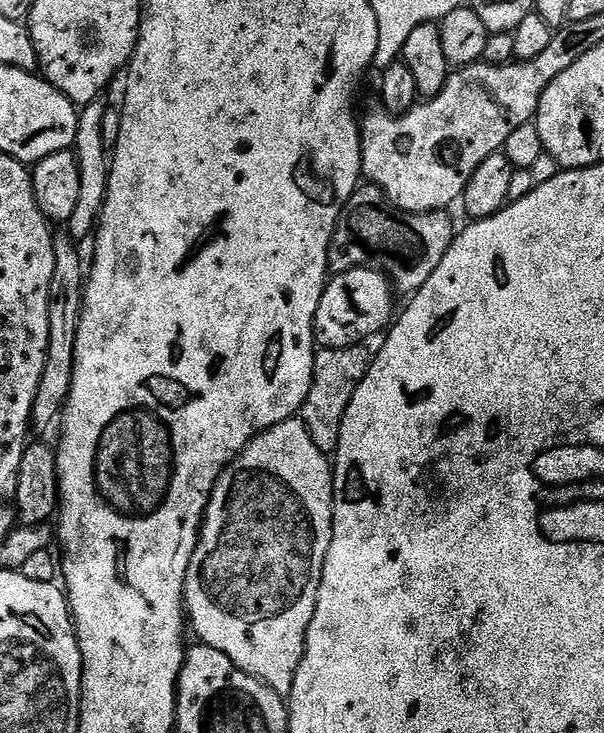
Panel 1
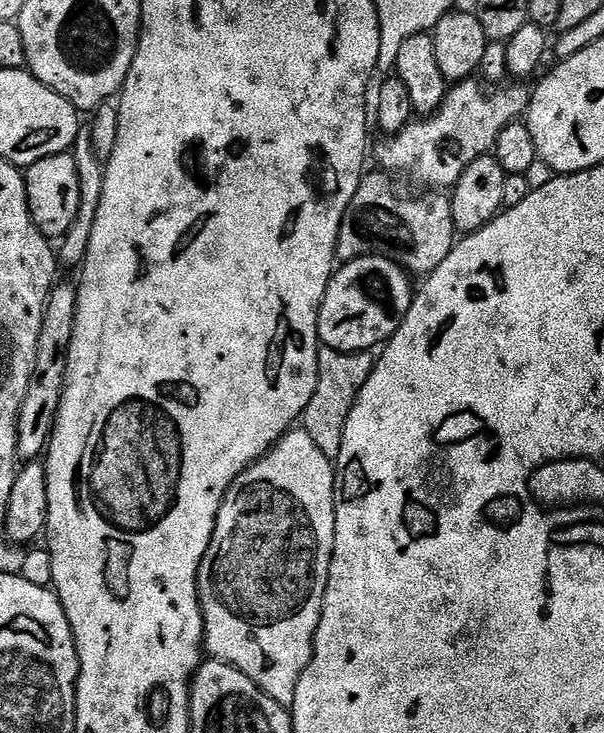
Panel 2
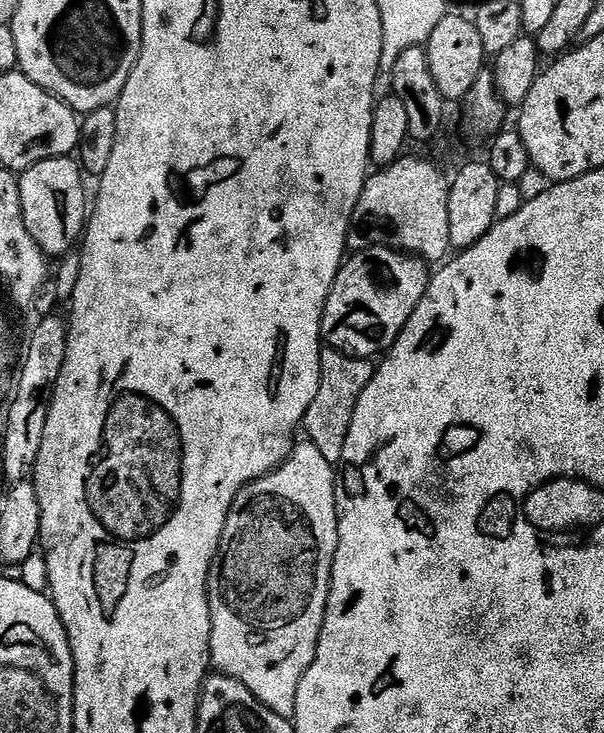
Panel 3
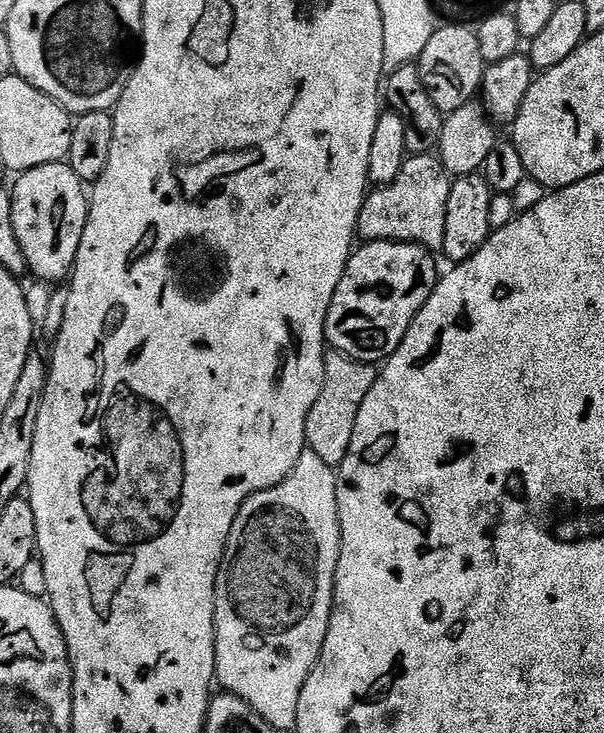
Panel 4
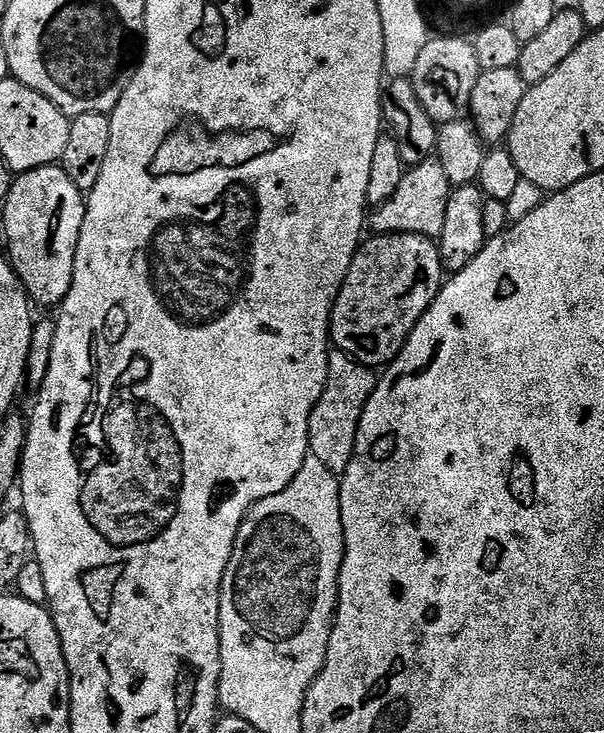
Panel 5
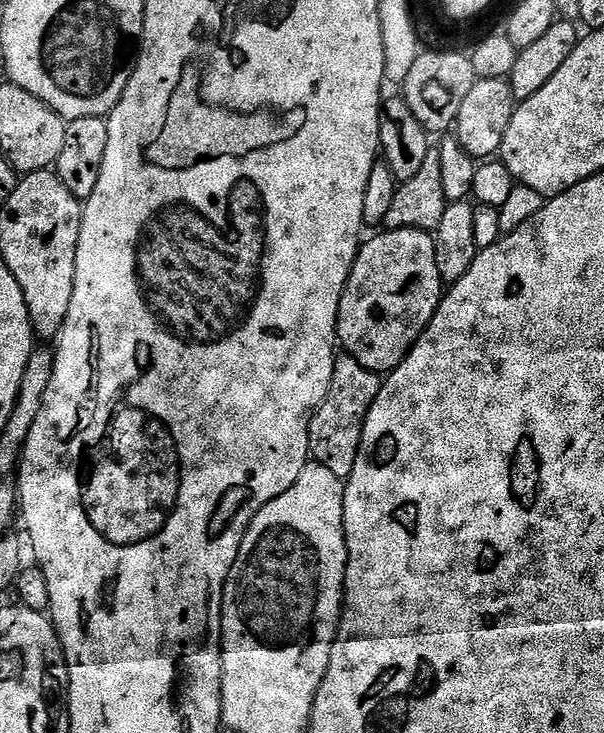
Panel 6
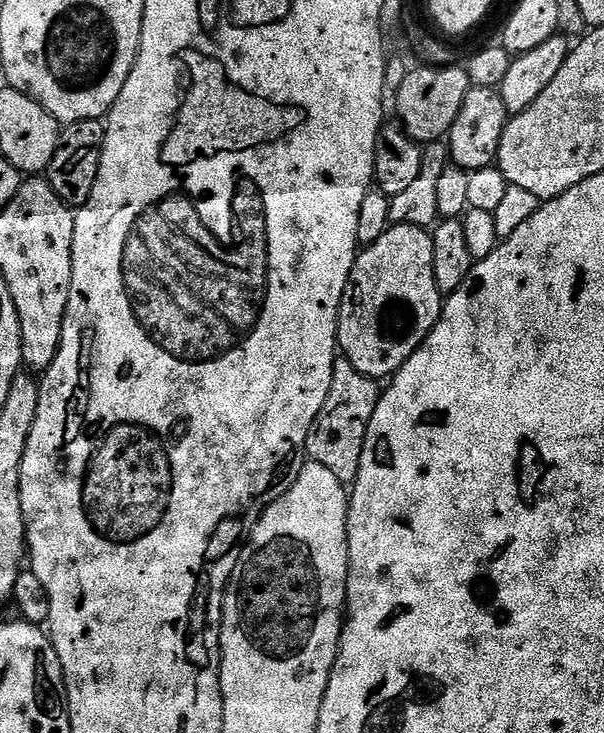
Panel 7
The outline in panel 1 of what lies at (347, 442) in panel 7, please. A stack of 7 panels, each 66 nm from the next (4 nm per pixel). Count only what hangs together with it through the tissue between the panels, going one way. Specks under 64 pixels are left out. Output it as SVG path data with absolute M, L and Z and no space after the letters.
M363 343L352 344L349 348L321 347L314 358L314 378L310 386L310 394L306 394L306 402L299 410L299 419L303 420L310 438L314 438L314 446L325 454L335 453L338 438L342 434L342 418L346 418L346 406L350 406L350 398L354 398L354 390L366 378L366 370L372 365L373 349Z

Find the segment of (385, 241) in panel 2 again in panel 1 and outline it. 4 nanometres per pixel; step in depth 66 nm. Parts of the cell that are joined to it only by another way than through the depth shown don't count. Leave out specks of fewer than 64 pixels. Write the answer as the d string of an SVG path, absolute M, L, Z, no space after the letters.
M365 183L357 187L355 194L348 199L336 223L336 229L328 251L328 267L333 273L345 272L361 267L371 256L385 256L388 265L382 268L393 289L397 293L416 292L438 270L446 250L450 250L454 239L452 220L447 211L407 212L395 208L386 194L375 184Z

